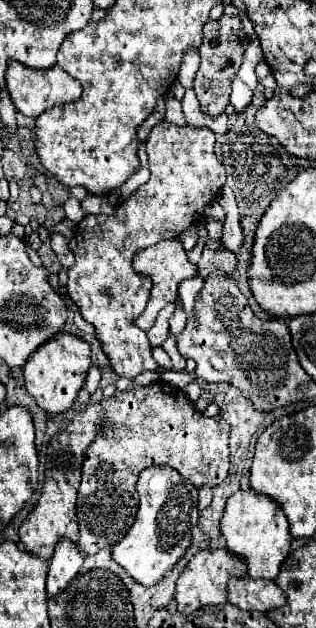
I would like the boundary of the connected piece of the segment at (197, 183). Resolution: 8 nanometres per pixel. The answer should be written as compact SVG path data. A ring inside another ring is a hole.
M160 120L146 142L148 162L150 162L150 180L140 186L132 196L124 200L114 212L114 216L86 216L76 226L76 264L68 268L68 294L72 302L78 306L82 318L90 322L96 330L96 340L102 344L102 350L106 352L112 370L118 376L124 376L128 380L134 380L140 372L154 372L158 368L156 360L152 358L152 346L148 342L148 336L144 330L140 330L134 320L144 312L148 300L150 300L150 280L142 280L140 276L134 276L130 272L130 260L132 256L152 244L158 244L168 238L180 236L180 232L192 224L196 224L204 216L204 208L208 202L216 200L220 188L226 182L224 166L214 154L214 132L210 128L194 128L194 126L176 126L166 120ZM102 290L112 290L110 296L104 296Z

